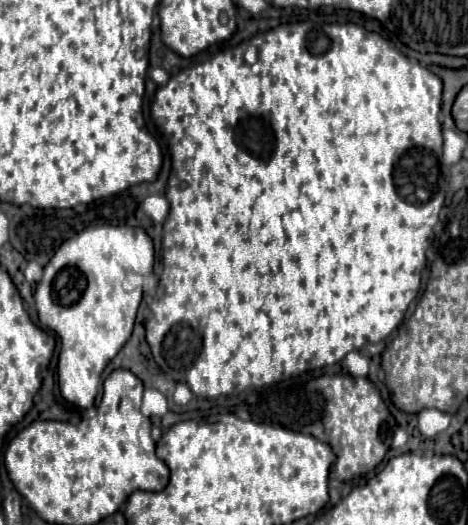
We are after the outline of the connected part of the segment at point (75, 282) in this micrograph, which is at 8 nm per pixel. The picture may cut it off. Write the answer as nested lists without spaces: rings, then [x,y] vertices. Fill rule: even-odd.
[[[87,227],[75,237],[67,239],[51,257],[43,271],[43,279],[37,283],[35,289],[35,305],[39,313],[39,321],[53,329],[61,337],[61,353],[59,353],[59,365],[57,365],[57,375],[59,375],[59,389],[61,395],[81,407],[81,409],[91,409],[95,403],[95,397],[99,393],[101,385],[101,373],[109,365],[109,361],[123,349],[127,339],[131,337],[133,325],[135,325],[135,315],[139,309],[139,303],[143,299],[143,289],[137,287],[133,291],[127,291],[123,287],[125,279],[129,273],[135,275],[151,275],[153,273],[153,261],[155,261],[155,251],[149,235],[141,227]]]

